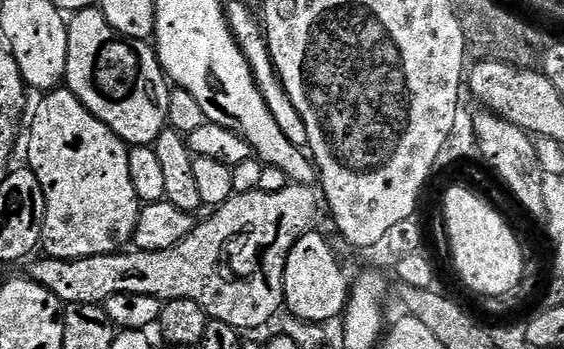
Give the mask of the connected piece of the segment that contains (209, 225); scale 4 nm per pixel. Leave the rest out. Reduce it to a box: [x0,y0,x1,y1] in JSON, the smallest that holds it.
[31,183,319,331]

